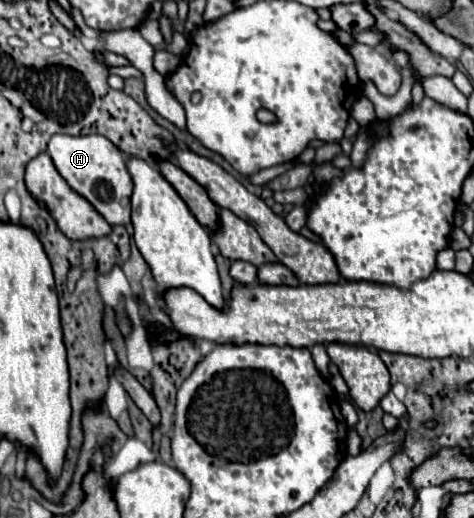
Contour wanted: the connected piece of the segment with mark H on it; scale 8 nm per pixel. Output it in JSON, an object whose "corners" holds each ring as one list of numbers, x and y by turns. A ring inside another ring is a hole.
{"corners":[[99,133,91,135,53,135,49,141,49,155,73,191,83,195,111,225,131,223,131,175,125,167,123,153]]}

